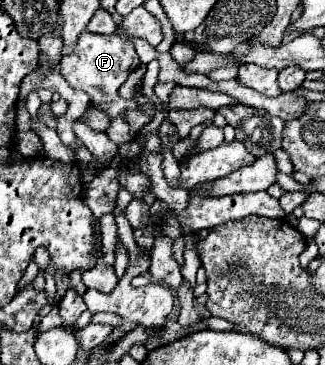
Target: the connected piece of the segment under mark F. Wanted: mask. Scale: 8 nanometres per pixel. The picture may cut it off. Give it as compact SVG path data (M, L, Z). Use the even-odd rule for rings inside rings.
M85 31L81 35L81 41L77 43L77 53L71 53L69 57L63 57L59 63L61 75L67 79L67 83L73 89L81 89L89 95L93 107L107 113L113 121L121 111L125 109L139 108L134 100L123 99L119 95L119 87L127 81L129 73L139 65L139 55L135 53L135 47L129 39L119 35L97 35Z

